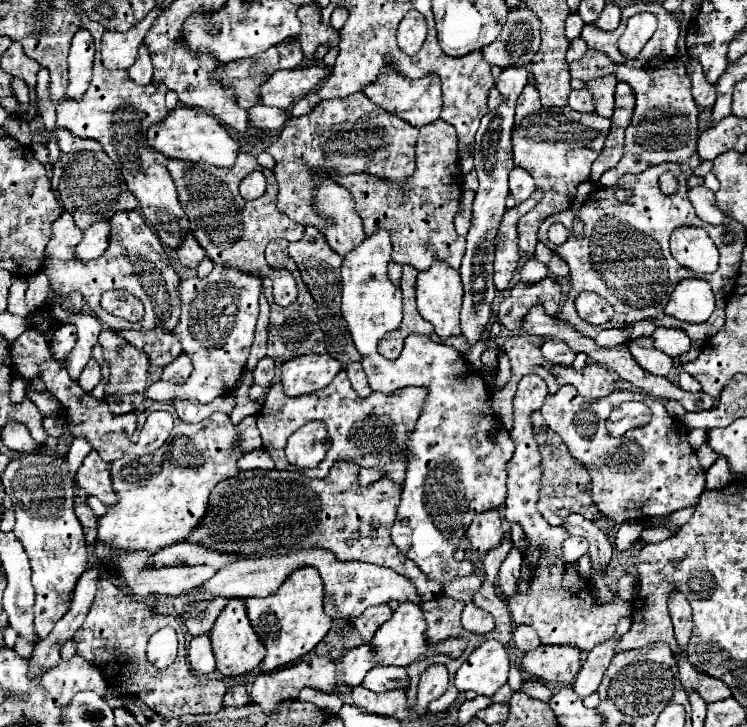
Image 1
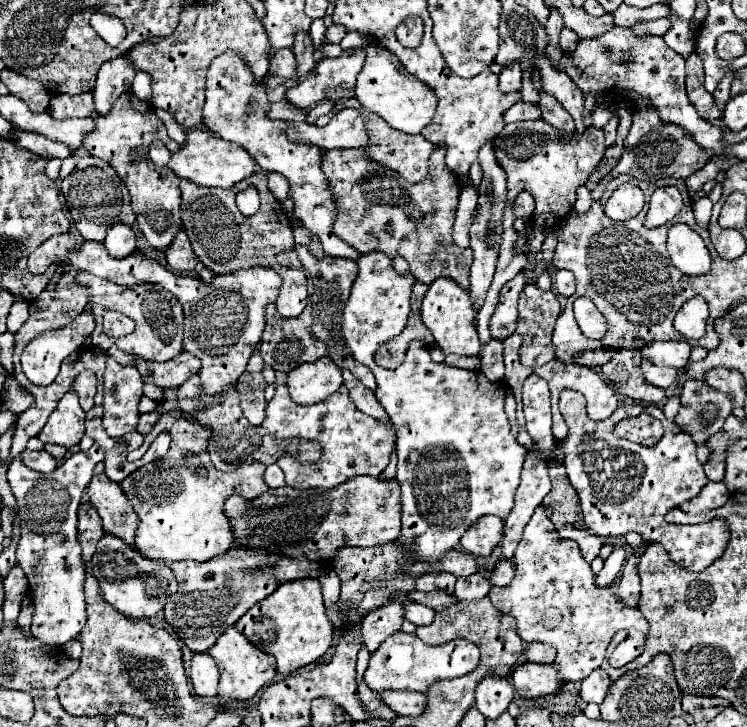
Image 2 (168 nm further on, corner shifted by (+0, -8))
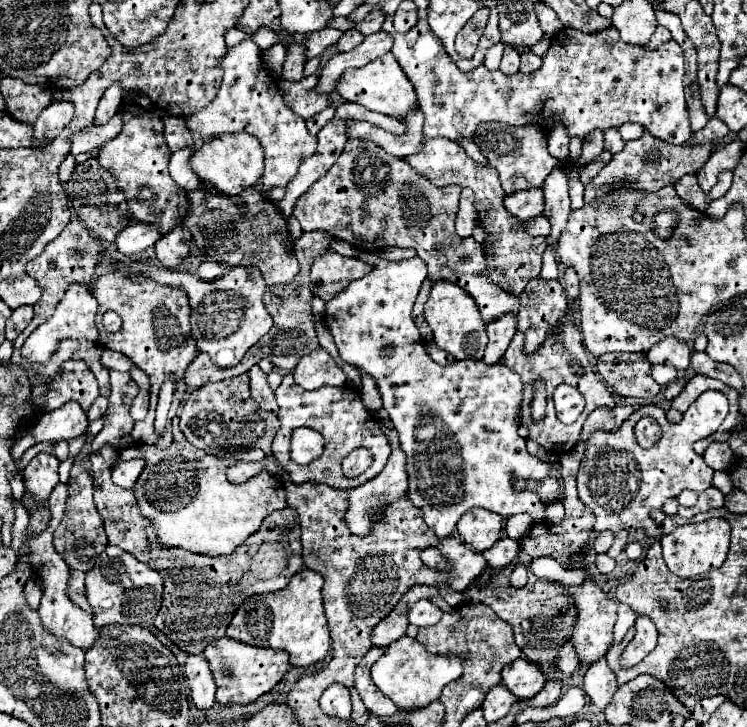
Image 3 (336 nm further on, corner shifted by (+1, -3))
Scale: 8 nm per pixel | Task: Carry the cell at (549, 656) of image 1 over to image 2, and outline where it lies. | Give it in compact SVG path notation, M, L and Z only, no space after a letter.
M522 663L512 671L512 685L524 699L546 697L562 689L556 679L556 665L538 665L538 663Z

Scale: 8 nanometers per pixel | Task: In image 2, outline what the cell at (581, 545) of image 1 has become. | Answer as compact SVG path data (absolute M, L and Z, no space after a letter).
M564 525L559 530L568 530L568 537L572 537L572 539L580 545L582 555L584 555L584 559L586 559L588 563L592 563L592 561L598 557L600 547L604 545L602 537L592 535L588 529L576 529L576 527L571 525Z

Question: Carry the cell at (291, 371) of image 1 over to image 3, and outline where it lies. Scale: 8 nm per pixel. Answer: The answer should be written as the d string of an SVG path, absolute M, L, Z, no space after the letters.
M323 348L303 356L293 370L293 378L305 390L317 390L321 386L343 386L347 380L343 370Z

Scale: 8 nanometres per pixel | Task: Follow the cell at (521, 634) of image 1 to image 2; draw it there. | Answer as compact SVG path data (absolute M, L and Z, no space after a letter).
M530 643L528 649L524 651L526 659L532 661L532 663L554 663L556 659L556 649L552 645L546 645L546 643Z

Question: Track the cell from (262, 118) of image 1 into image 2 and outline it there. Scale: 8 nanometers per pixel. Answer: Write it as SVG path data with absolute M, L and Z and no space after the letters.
M342 109L326 127L308 125L306 121L290 123L288 135L292 135L292 139L308 139L308 143L328 151L370 145L362 115L356 109Z

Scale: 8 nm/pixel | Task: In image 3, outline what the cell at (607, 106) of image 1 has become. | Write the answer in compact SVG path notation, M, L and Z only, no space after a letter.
M615 128L605 130L605 150L615 154L615 152L621 152L623 146L625 146L625 142L621 140L621 136L619 136L619 132Z

